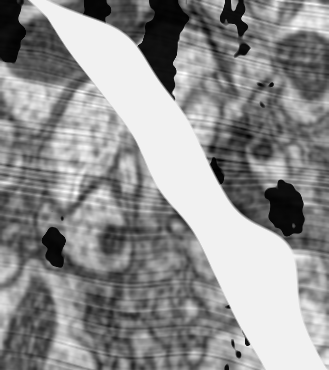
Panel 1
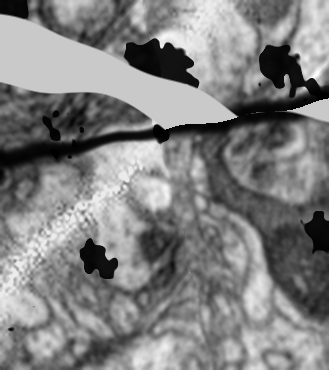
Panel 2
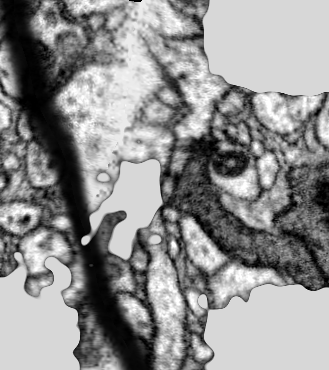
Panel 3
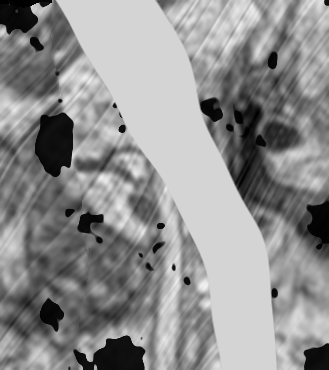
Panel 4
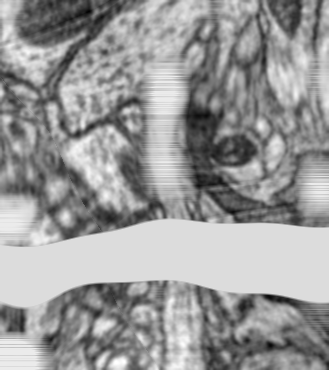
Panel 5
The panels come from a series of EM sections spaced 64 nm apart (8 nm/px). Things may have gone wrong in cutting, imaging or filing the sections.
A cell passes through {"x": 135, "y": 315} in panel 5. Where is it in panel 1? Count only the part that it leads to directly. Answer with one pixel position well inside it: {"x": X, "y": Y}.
{"x": 148, "y": 354}

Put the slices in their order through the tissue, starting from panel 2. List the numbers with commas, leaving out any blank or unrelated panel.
2, 4, 5, 3, 1

